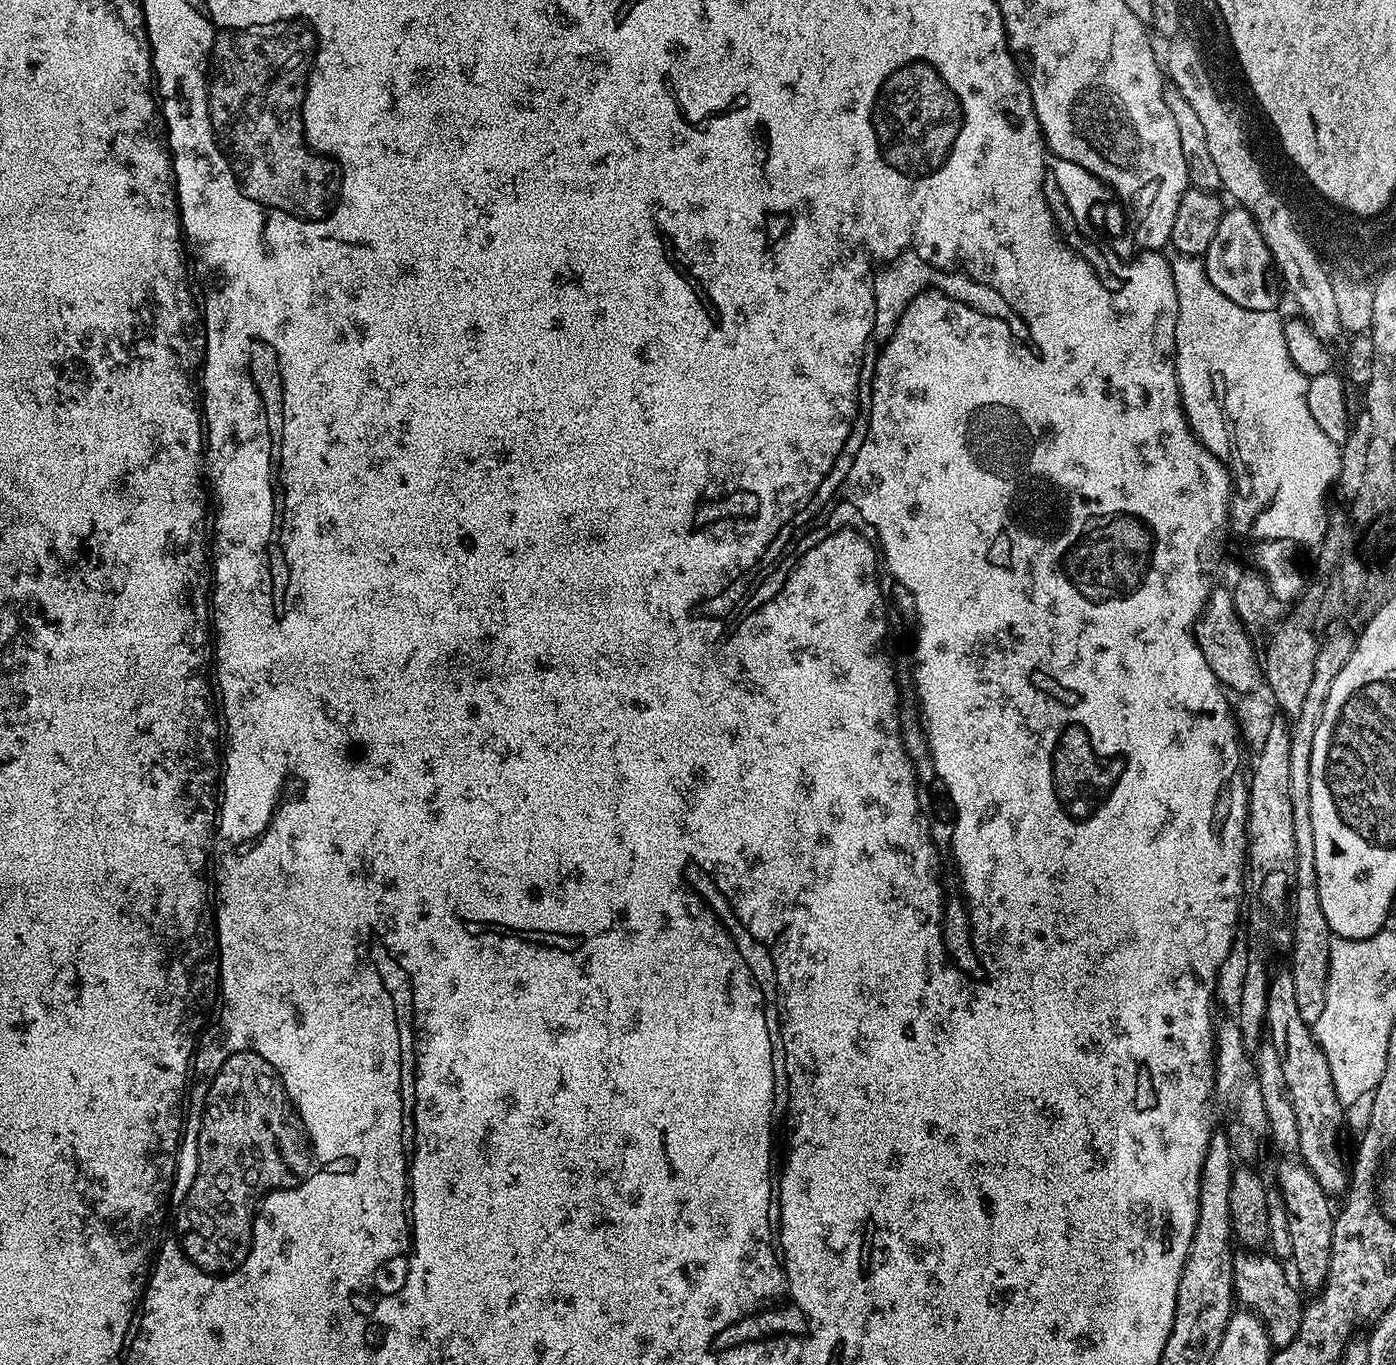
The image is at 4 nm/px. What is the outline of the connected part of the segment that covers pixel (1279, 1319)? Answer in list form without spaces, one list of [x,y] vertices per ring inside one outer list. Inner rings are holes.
[[[1240,1250],[1233,1255],[1232,1259],[1232,1276],[1233,1276],[1233,1293],[1243,1304],[1243,1307],[1255,1311],[1257,1316],[1265,1324],[1268,1336],[1271,1338],[1273,1345],[1282,1346],[1290,1341],[1300,1332],[1301,1318],[1303,1316],[1304,1301],[1302,1302],[1301,1293],[1290,1284],[1283,1268],[1283,1263],[1276,1257],[1262,1252],[1253,1252],[1250,1250]]]

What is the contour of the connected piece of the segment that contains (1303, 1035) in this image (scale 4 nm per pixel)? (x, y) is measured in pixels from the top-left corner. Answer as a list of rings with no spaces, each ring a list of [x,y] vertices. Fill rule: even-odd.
[[[1284,970],[1277,976],[1275,973],[1269,979],[1266,1016],[1266,1024],[1270,1029],[1270,1042],[1280,1055],[1283,1077],[1286,1078],[1286,1085],[1289,1086],[1289,1096],[1297,1118],[1299,1159],[1308,1167],[1310,1174],[1318,1178],[1318,1186],[1322,1186],[1324,1192],[1347,1193],[1350,1168],[1346,1160],[1344,1164],[1344,1156],[1340,1153],[1340,1123],[1344,1120],[1346,1108],[1340,1103],[1332,1085],[1326,1054],[1322,1054],[1316,1035],[1298,1014],[1298,1002],[1294,1002],[1294,982],[1291,971]]]

